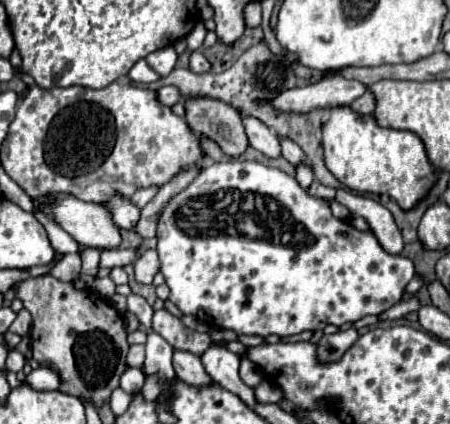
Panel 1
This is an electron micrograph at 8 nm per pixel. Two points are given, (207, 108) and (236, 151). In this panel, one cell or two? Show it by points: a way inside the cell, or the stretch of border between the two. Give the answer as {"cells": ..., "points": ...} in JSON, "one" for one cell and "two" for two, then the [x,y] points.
{"cells":"one","points":[[221,131]]}

